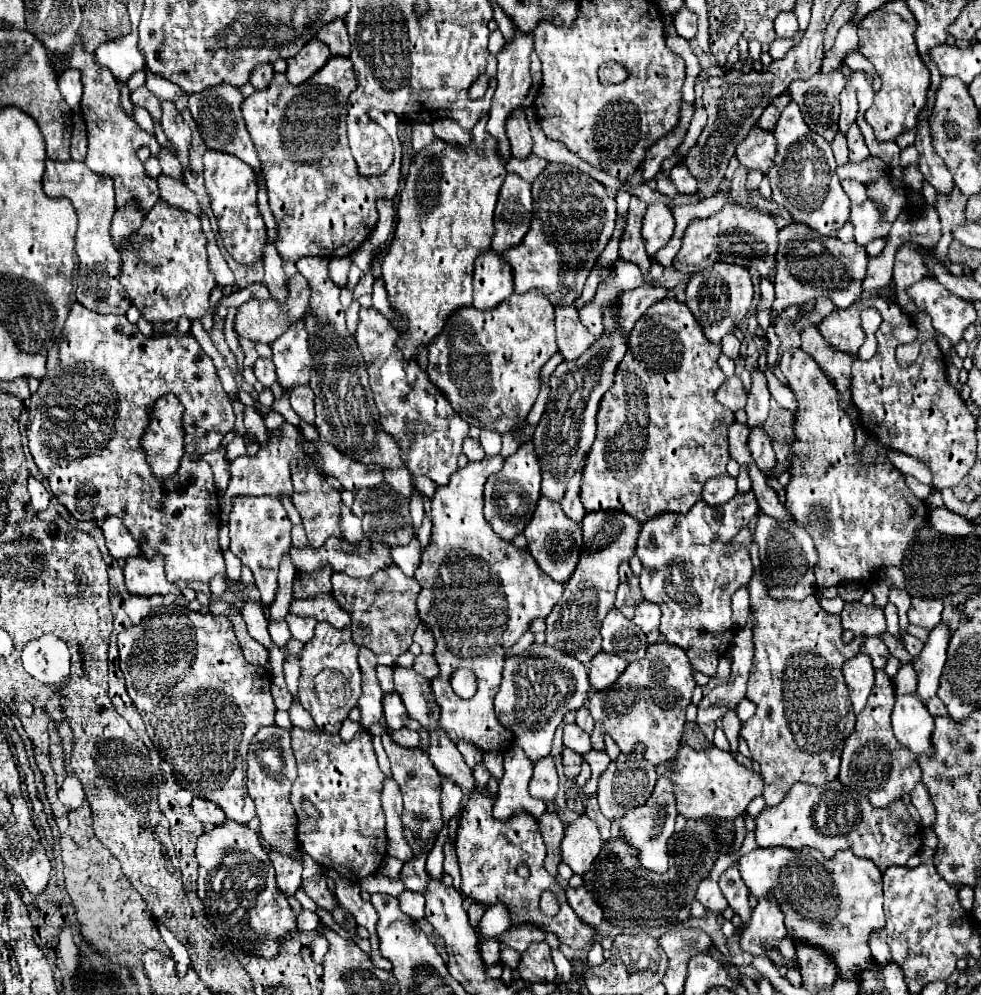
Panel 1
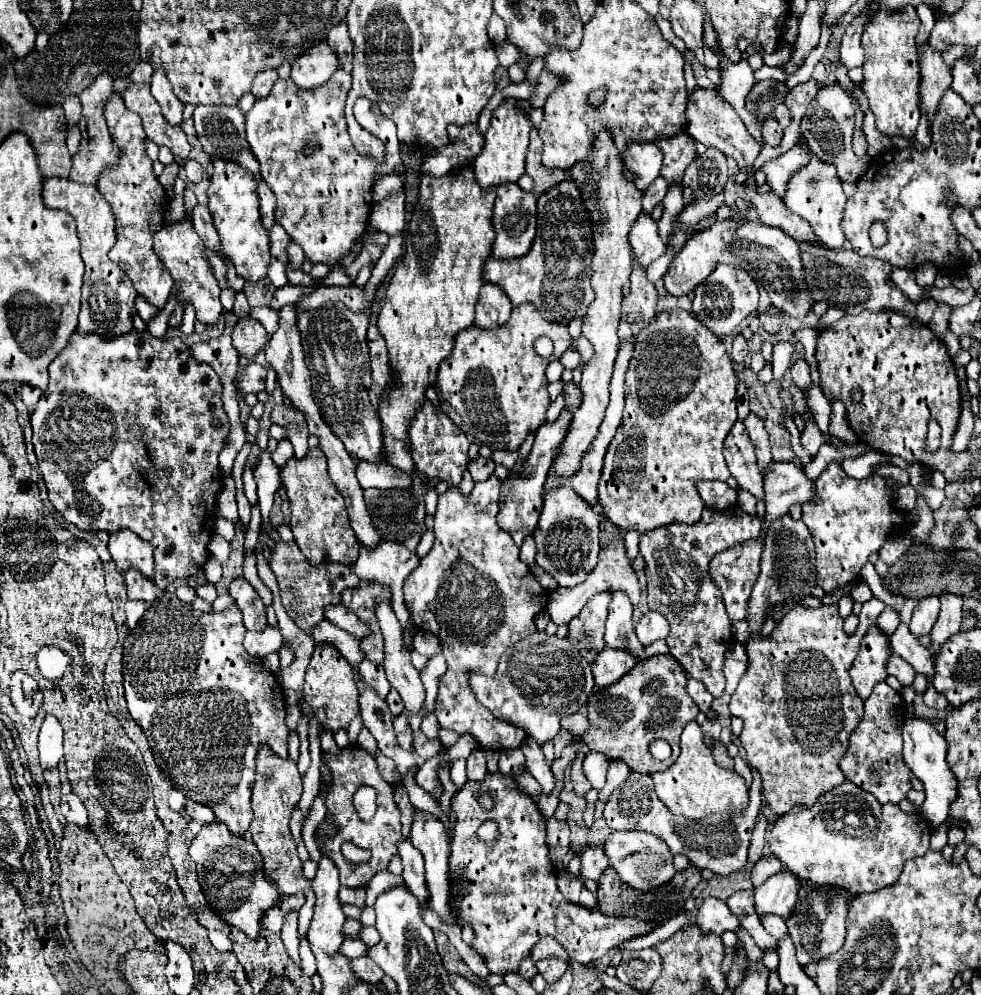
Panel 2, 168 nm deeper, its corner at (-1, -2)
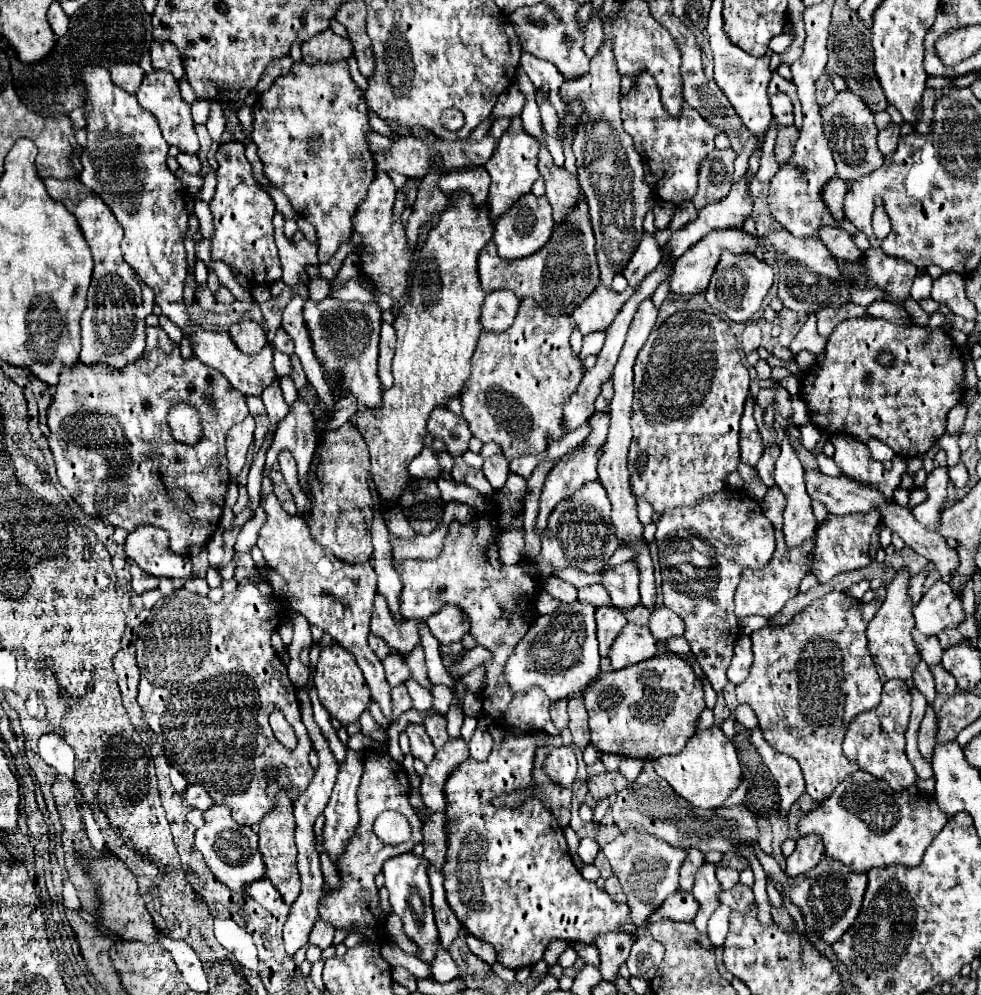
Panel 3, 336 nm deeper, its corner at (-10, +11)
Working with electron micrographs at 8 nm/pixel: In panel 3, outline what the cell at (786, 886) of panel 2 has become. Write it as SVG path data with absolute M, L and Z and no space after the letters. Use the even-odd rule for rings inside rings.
M814 836L798 840L796 850L786 858L786 876L796 878L800 874L810 872L822 858L824 858L822 844Z

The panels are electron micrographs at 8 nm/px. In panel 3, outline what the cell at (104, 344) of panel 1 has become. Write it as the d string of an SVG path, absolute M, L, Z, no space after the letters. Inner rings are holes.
M148 326L144 354L126 368L118 370L108 364L84 364L80 360L72 366L64 366L60 370L56 396L46 410L46 416L50 428L48 444L58 468L58 480L88 516L100 518L128 532L140 524L160 526L168 532L174 554L190 558L202 552L214 530L210 518L222 516L224 496L230 484L224 446L226 432L248 416L246 398L240 392L234 392L216 368L200 364L196 356L186 360L180 354L180 346L172 342L160 326ZM204 394L214 396L214 414L210 414L210 408L204 404ZM180 402L188 402L200 414L202 438L194 446L174 440L168 426L168 414L172 406Z

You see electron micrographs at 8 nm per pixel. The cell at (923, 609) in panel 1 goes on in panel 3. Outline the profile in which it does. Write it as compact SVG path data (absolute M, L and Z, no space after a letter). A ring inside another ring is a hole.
M938 580L914 606L914 618L916 628L922 634L936 636L940 630L956 628L964 618L964 608L950 586L944 580Z

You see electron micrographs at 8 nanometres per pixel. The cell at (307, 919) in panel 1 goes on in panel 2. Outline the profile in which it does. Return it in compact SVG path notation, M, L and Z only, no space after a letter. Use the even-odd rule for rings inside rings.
M303 939L303 941L299 943L299 953L301 953L301 969L303 969L303 973L305 973L307 977L313 977L313 975L317 973L317 965L315 965L315 957L313 957L313 953L311 953L311 949L309 949L307 939Z

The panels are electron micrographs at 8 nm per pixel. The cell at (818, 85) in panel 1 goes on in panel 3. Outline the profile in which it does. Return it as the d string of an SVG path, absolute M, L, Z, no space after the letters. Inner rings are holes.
M842 90L842 92L836 94L836 98L832 102L828 102L826 106L820 108L820 116L822 116L824 136L830 142L830 150L834 154L838 178L858 180L860 176L880 168L884 158L882 158L882 152L876 146L878 128L874 126L872 110L864 104L864 100L860 96L856 96L850 90Z

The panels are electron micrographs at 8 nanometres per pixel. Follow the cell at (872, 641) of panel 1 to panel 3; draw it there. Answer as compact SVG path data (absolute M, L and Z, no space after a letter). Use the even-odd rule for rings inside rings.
M920 662L920 664L914 668L912 678L914 678L916 688L926 696L928 704L932 704L934 698L936 698L936 690L934 690L934 678L932 678L930 668L928 668L924 662Z

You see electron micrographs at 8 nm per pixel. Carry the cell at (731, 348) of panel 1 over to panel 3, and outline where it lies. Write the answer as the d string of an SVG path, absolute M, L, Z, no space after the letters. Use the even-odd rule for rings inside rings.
M748 322L742 332L742 350L748 354L752 350L758 350L760 346L760 328L756 322Z

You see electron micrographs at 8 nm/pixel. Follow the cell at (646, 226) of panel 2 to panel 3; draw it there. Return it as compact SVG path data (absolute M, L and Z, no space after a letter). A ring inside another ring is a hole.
M644 232L642 242L638 246L638 250L634 252L634 256L630 258L628 266L624 268L624 276L628 278L630 286L636 286L644 280L646 274L650 274L662 260L662 252L660 252L660 244L656 242L654 234Z

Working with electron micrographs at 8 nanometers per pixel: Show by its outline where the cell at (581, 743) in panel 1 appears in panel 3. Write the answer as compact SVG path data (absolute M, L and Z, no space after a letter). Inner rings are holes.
M572 746L552 748L544 760L544 774L562 787L571 788L576 780L576 754Z

